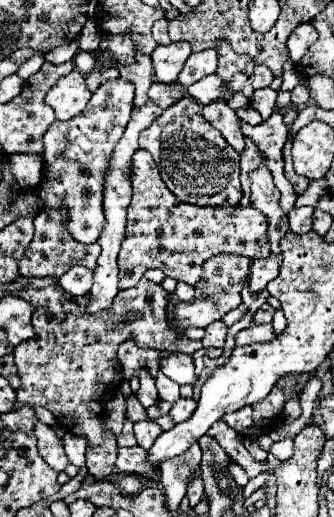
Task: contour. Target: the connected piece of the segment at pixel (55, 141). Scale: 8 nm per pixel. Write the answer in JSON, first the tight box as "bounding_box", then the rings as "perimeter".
{"bounding_box":[36,77,134,243],"perimeter":[[[122,77],[114,81],[106,81],[96,89],[84,113],[76,115],[70,121],[54,121],[44,135],[44,153],[42,153],[44,175],[42,175],[42,183],[36,189],[38,207],[40,209],[62,209],[64,207],[68,211],[66,229],[78,243],[96,243],[100,237],[100,229],[104,227],[104,211],[100,209],[100,201],[102,201],[106,169],[96,169],[96,165],[100,165],[100,161],[106,161],[106,167],[108,167],[108,157],[112,155],[114,145],[120,141],[130,121],[132,101],[134,101],[134,85],[130,81]]]}

